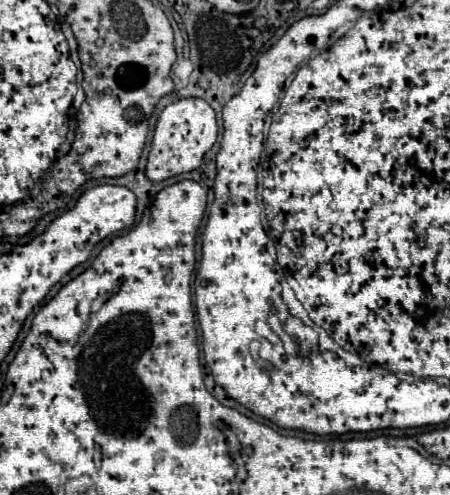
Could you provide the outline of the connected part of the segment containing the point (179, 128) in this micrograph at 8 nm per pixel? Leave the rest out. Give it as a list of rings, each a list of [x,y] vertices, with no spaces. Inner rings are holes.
[[[188,97],[188,99],[178,99],[170,103],[168,107],[164,107],[156,123],[152,149],[146,165],[150,167],[150,171],[145,171],[146,176],[152,182],[161,182],[168,177],[198,169],[202,163],[202,157],[216,143],[216,137],[218,137],[216,113],[204,99]]]

